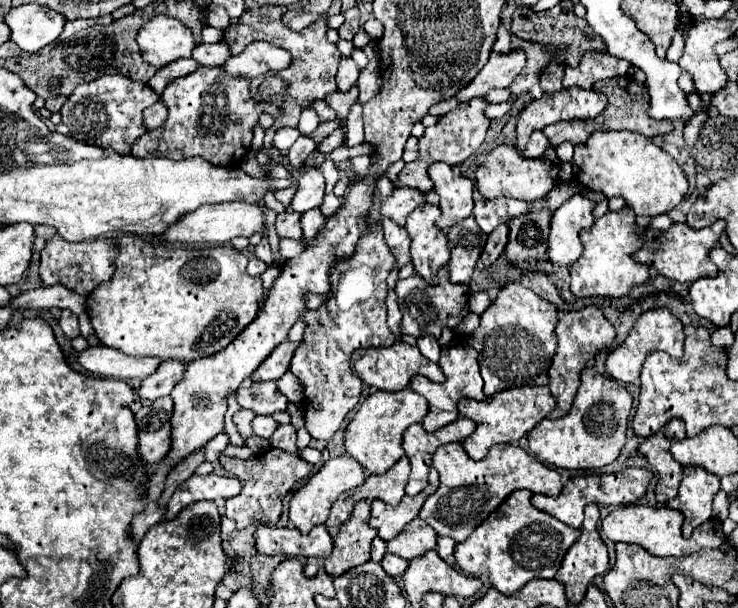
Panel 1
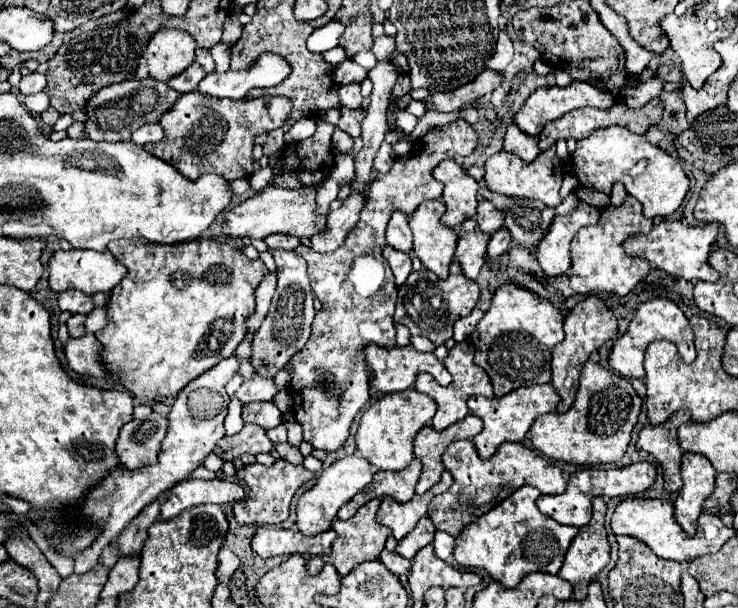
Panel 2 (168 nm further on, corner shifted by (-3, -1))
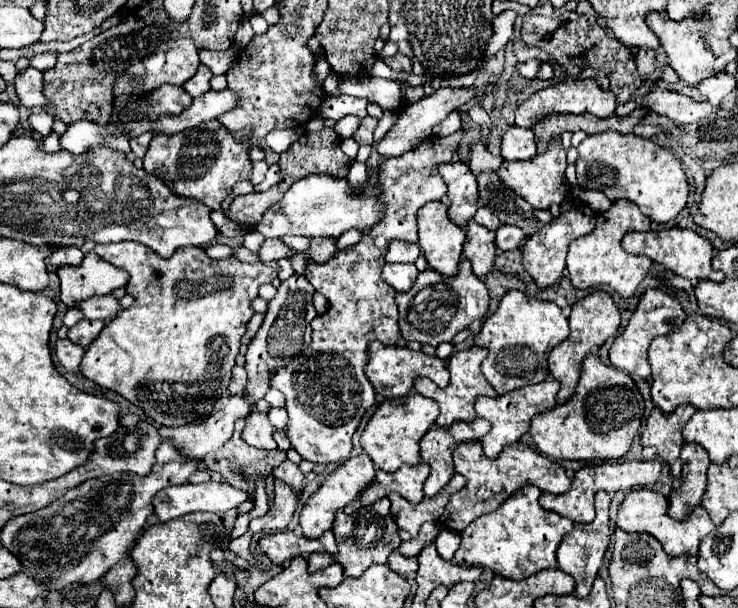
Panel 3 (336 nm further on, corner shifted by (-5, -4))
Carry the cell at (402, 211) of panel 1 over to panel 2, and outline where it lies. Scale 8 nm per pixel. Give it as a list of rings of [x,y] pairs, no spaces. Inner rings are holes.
[[[401,211],[393,213],[393,217],[387,225],[387,245],[397,251],[403,251],[403,253],[411,253],[411,249],[413,249],[409,217]]]

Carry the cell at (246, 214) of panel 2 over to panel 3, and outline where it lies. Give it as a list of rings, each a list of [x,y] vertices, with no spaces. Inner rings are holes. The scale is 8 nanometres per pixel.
[[[377,172],[367,180],[361,194],[351,194],[351,186],[347,180],[337,180],[323,174],[311,174],[307,178],[297,180],[283,196],[281,204],[275,204],[267,210],[255,230],[265,238],[281,238],[287,234],[299,234],[307,238],[315,236],[333,236],[339,238],[349,228],[371,228],[381,218],[381,204],[375,200],[379,194]]]

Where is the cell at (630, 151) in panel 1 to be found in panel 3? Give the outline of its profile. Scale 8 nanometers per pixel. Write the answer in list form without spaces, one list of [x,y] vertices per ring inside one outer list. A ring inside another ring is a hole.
[[[607,130],[603,134],[587,136],[577,146],[577,152],[577,180],[585,190],[599,190],[611,200],[627,198],[655,222],[671,222],[687,204],[689,182],[681,162],[647,138]]]

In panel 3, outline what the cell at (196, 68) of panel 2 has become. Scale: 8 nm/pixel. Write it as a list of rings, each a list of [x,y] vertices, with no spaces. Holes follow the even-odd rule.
[[[201,64],[199,70],[197,70],[197,74],[193,78],[189,78],[183,84],[183,88],[185,88],[187,94],[191,94],[195,98],[195,96],[199,96],[199,94],[203,94],[203,92],[209,90],[209,80],[211,80],[211,72]]]

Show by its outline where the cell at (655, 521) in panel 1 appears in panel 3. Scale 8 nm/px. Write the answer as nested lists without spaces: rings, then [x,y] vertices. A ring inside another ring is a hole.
[[[645,488],[643,490],[633,490],[625,496],[625,500],[623,500],[623,504],[617,512],[615,524],[617,524],[617,528],[621,528],[625,532],[647,532],[647,534],[655,536],[669,556],[683,556],[683,554],[697,556],[701,540],[715,530],[715,524],[711,524],[711,518],[707,518],[705,508],[701,508],[701,506],[695,508],[691,520],[679,522],[679,520],[673,520],[671,516],[667,516],[665,496],[659,494],[659,492],[645,490]]]

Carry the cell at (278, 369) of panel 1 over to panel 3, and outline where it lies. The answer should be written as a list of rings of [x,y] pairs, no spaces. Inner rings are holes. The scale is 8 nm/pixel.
[[[245,394],[231,396],[203,424],[179,428],[161,426],[159,434],[163,440],[173,440],[173,444],[179,446],[185,456],[203,460],[205,454],[221,448],[233,436],[235,422],[247,418],[251,412],[253,402]]]

